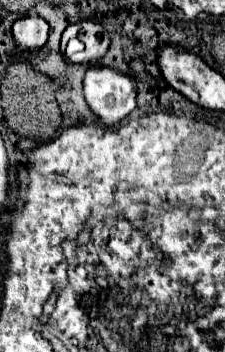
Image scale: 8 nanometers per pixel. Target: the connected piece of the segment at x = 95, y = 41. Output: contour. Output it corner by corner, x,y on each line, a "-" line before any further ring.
83,20
83,22
75,22
75,24
69,24
63,32
63,38
61,38
61,48
65,48
67,40
69,38
79,38
83,44
85,44
85,50
83,50
83,56
85,56
85,62
95,62
99,60
107,48
109,48
109,34
107,30
97,24
97,22
91,22
91,20

